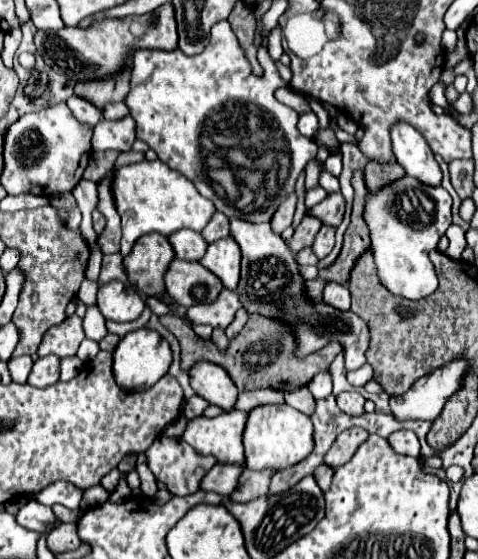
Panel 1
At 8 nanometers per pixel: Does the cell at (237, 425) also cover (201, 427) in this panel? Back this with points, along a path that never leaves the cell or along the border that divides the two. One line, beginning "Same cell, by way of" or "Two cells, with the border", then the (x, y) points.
Same cell, by way of (221, 423)

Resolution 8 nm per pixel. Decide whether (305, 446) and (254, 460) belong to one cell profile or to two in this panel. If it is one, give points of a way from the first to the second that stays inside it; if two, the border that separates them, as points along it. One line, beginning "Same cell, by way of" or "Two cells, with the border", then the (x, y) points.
Same cell, by way of (280, 450)

